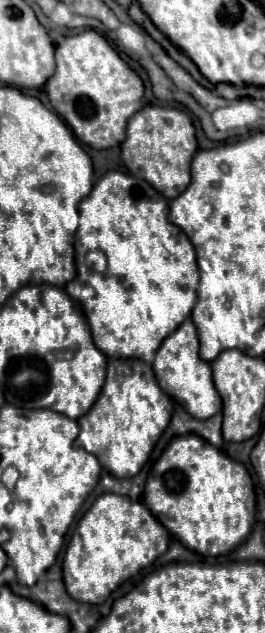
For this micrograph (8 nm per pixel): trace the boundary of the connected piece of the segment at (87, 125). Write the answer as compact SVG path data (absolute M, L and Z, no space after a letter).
M94 29L64 37L56 45L56 73L48 79L46 93L74 135L94 149L120 145L126 139L128 119L144 107L142 77Z

